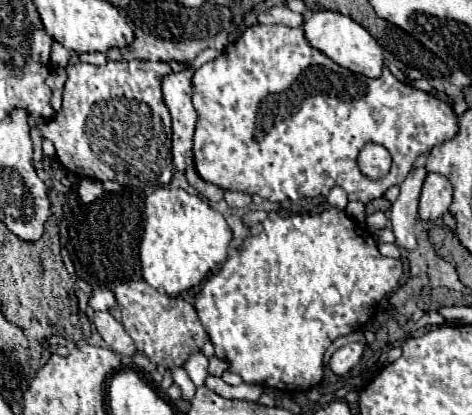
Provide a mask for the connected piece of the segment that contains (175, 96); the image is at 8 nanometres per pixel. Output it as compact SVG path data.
M200 54L192 66L178 74L168 74L162 82L162 94L164 102L172 116L172 158L174 168L178 172L184 172L192 162L192 138L194 138L194 126L198 120L198 114L192 106L192 74L196 68L206 64L208 60L214 60L216 54Z

